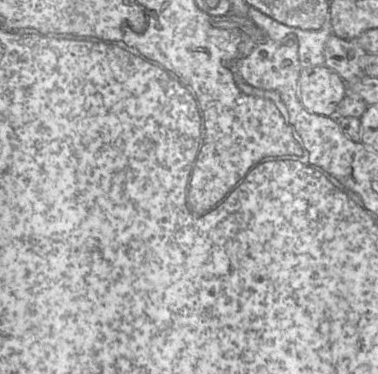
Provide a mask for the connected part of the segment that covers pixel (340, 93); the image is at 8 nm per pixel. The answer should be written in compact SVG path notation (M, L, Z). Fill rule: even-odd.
M322 65L301 69L297 89L298 100L305 110L333 117L347 93L347 84L336 72Z

